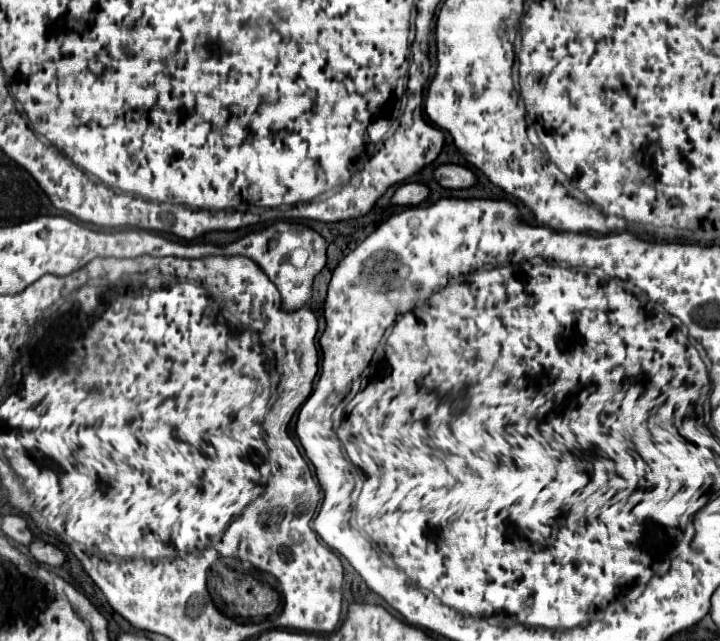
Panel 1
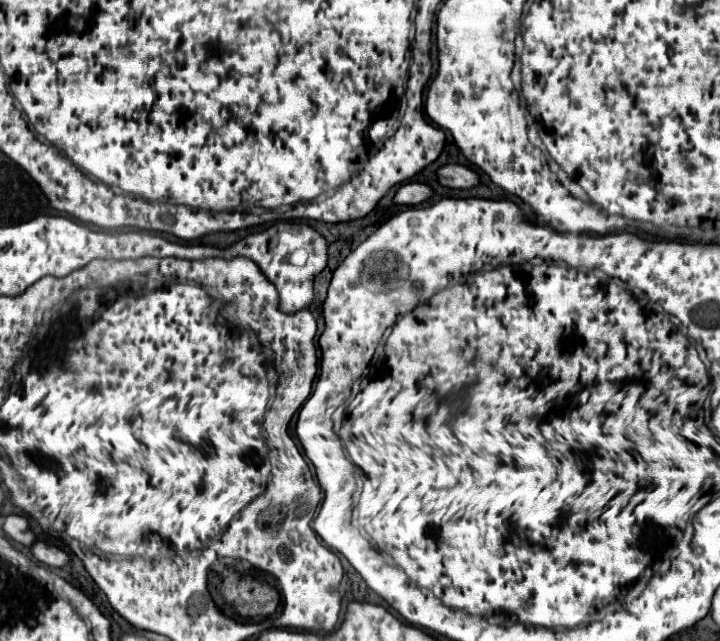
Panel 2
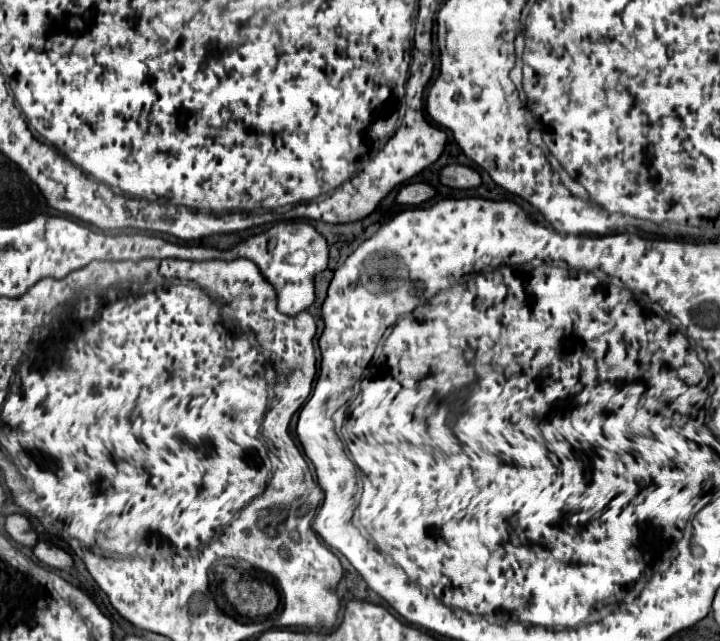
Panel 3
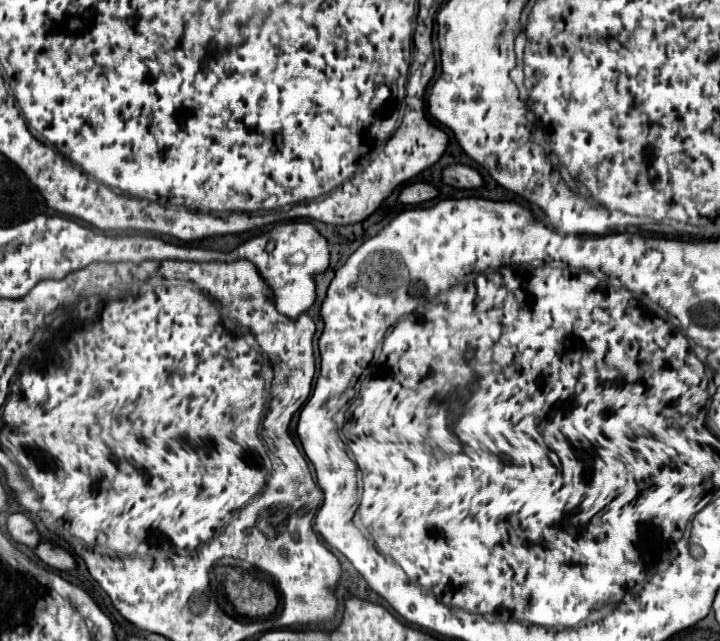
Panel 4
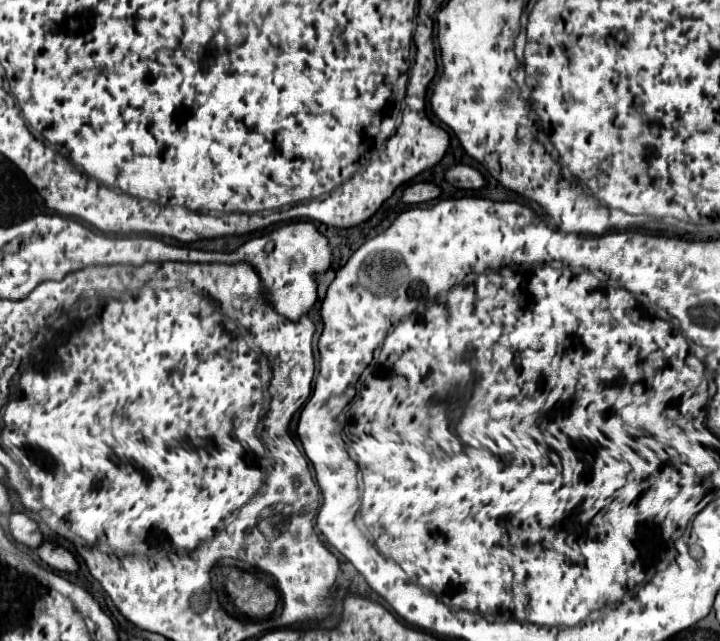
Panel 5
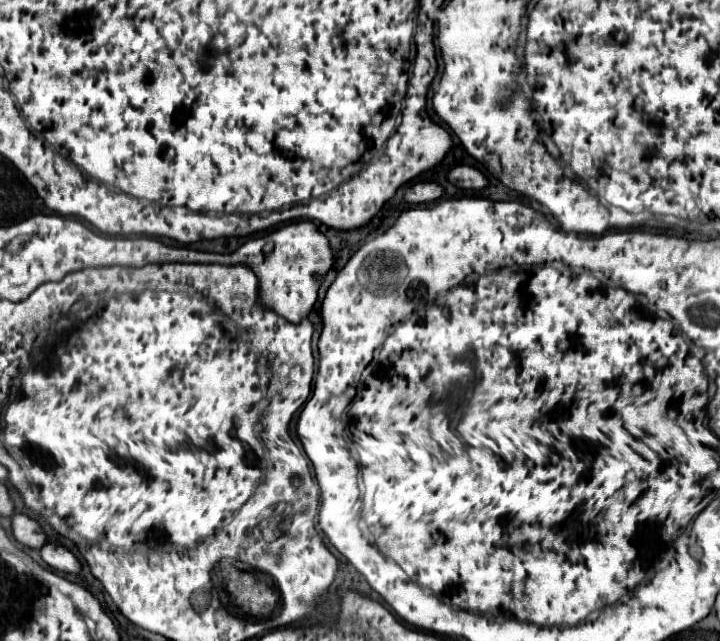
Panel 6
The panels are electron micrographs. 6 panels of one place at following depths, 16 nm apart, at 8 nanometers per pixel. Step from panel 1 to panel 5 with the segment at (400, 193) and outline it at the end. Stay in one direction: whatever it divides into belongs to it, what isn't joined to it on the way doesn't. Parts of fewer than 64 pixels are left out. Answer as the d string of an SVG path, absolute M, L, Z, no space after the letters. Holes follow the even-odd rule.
M418 182L418 184L412 184L404 190L402 200L408 202L408 204L420 204L420 202L436 200L440 194L442 194L440 186L430 184L430 182Z

